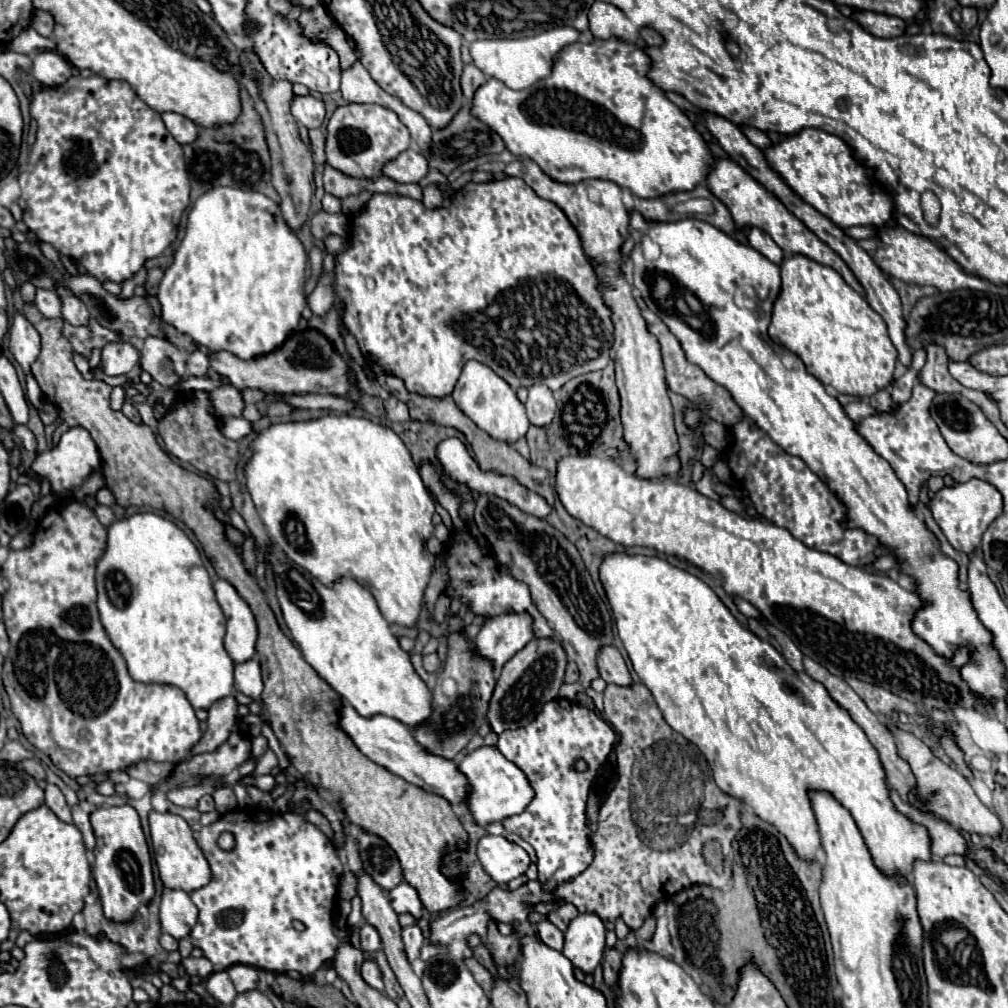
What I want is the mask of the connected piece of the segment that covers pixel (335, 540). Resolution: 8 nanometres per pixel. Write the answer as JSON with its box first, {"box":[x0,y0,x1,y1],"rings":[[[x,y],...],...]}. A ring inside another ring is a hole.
{"box":[245,414,435,626],"rings":[[[341,414],[341,416],[321,416],[321,418],[305,420],[305,422],[271,424],[269,428],[261,430],[255,436],[255,440],[249,444],[249,448],[251,448],[251,458],[245,466],[247,490],[249,490],[249,494],[257,506],[257,512],[259,512],[259,516],[271,536],[271,542],[275,546],[279,546],[295,564],[303,566],[307,572],[311,572],[311,576],[315,576],[319,582],[323,582],[327,586],[331,586],[339,576],[347,576],[347,578],[357,580],[361,586],[365,586],[375,596],[379,610],[389,624],[413,626],[419,616],[419,610],[423,606],[423,590],[425,590],[429,576],[433,572],[433,566],[435,566],[435,556],[431,556],[425,550],[425,542],[433,534],[431,518],[435,514],[435,504],[433,504],[431,496],[427,494],[427,490],[421,482],[421,476],[417,472],[417,466],[415,466],[409,450],[405,448],[403,440],[391,428],[383,428],[379,424],[373,424],[367,418]]]}

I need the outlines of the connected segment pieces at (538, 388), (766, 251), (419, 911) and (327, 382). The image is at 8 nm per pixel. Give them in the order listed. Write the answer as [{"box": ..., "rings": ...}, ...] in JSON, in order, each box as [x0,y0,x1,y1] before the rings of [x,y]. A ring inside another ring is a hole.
[{"box":[525,384,555,426],"rings":[[[533,384],[529,388],[529,398],[525,402],[529,422],[535,426],[547,426],[553,420],[555,414],[555,400],[553,394],[547,386],[543,384]]]},{"box":[747,228,783,264],"rings":[[[749,228],[747,240],[749,240],[749,244],[751,244],[757,252],[761,252],[761,254],[763,254],[765,258],[769,258],[773,264],[779,264],[779,262],[783,260],[783,250],[773,242],[773,238],[771,238],[767,232],[763,232],[763,230],[759,230],[759,228]]]},{"box":[387,884,423,920],"rings":[[[399,884],[393,890],[389,890],[387,894],[389,894],[389,902],[397,914],[411,914],[417,920],[423,916],[423,904],[413,886]]]},{"box":[211,328,361,404],"rings":[[[313,328],[301,332],[297,330],[273,352],[251,360],[239,360],[229,352],[217,352],[211,356],[211,368],[227,378],[237,390],[257,388],[261,392],[279,394],[329,394],[351,400],[353,404],[361,402],[361,390],[351,384],[345,358],[335,350],[333,342],[327,336]]]}]

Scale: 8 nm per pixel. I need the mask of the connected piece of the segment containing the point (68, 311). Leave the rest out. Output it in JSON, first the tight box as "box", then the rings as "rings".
{"box":[55,282,89,326],"rings":[[[59,282],[59,286],[55,286],[55,292],[59,294],[59,300],[61,300],[61,316],[63,316],[63,320],[67,320],[73,326],[81,326],[81,324],[89,322],[87,306],[83,306],[83,302],[79,302],[79,298],[75,298],[75,294],[71,294],[71,290],[67,290]]]}

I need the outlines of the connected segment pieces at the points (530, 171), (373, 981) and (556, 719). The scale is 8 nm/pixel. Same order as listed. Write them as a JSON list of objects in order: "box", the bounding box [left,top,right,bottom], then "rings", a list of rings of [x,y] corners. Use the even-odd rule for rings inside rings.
[{"box":[505,158,679,478],"rings":[[[521,158],[505,168],[507,176],[521,178],[533,192],[545,200],[555,202],[571,224],[577,228],[587,256],[597,262],[597,274],[603,284],[605,304],[613,312],[615,324],[615,380],[621,394],[621,420],[625,426],[625,442],[631,444],[631,452],[637,464],[637,474],[643,478],[655,478],[663,474],[675,474],[679,470],[677,460],[677,434],[673,428],[673,410],[667,396],[665,372],[659,352],[659,342],[647,332],[645,320],[631,296],[631,286],[621,272],[619,248],[627,238],[629,214],[621,202],[621,188],[615,182],[591,178],[579,184],[563,184],[543,174],[537,162]]]},{"box":[361,960,383,990],"rings":[[[365,960],[361,966],[361,976],[363,980],[375,988],[375,990],[383,990],[383,980],[381,980],[381,970],[373,960]]]},{"box":[499,698,617,892],"rings":[[[565,698],[547,702],[529,726],[505,730],[499,736],[499,752],[525,772],[531,788],[535,790],[529,806],[521,814],[505,818],[503,826],[507,832],[515,832],[535,848],[539,870],[537,882],[547,892],[571,882],[593,862],[593,830],[585,812],[587,794],[615,742],[617,734],[603,718]],[[575,758],[585,758],[589,768],[585,772],[575,772]]]}]

